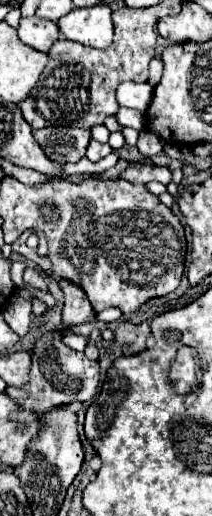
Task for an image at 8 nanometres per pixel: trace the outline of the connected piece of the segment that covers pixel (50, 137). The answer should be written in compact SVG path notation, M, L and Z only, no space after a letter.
M45 127L33 133L45 155L57 163L77 163L85 157L91 131L71 127Z

